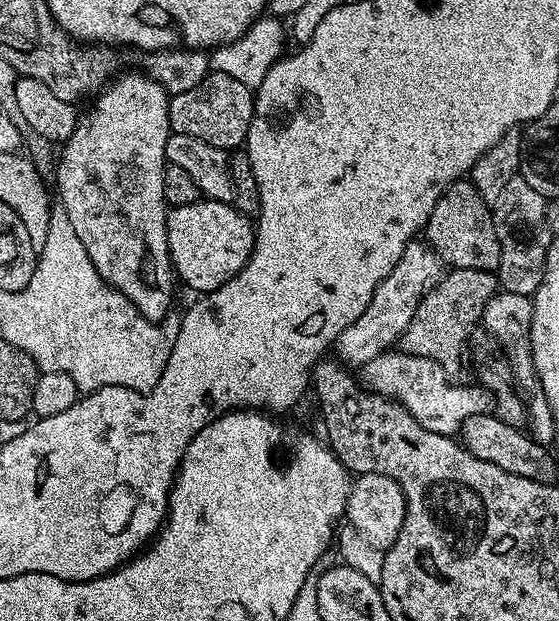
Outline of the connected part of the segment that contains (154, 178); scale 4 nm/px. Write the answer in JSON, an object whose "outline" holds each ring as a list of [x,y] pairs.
{"outline":[[[141,71],[126,73],[115,76],[110,84],[93,98],[91,107],[87,113],[83,112],[78,119],[76,131],[72,131],[70,140],[65,142],[62,158],[58,161],[58,193],[60,203],[64,211],[68,211],[68,219],[72,219],[72,228],[76,231],[80,243],[84,243],[84,251],[88,251],[88,259],[96,267],[96,271],[106,280],[108,285],[114,289],[119,289],[121,293],[150,321],[161,322],[162,316],[170,309],[170,304],[174,301],[174,285],[176,286],[176,274],[173,265],[170,264],[170,252],[168,251],[168,235],[166,234],[166,215],[168,204],[166,205],[166,144],[171,135],[170,128],[170,97],[150,77]]]}

